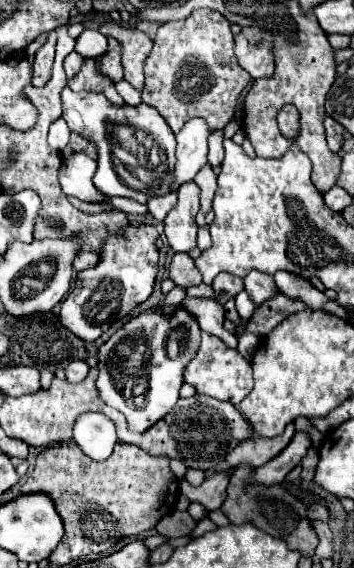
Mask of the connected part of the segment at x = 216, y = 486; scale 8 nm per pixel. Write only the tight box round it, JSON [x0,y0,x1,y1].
[180,474,228,510]

